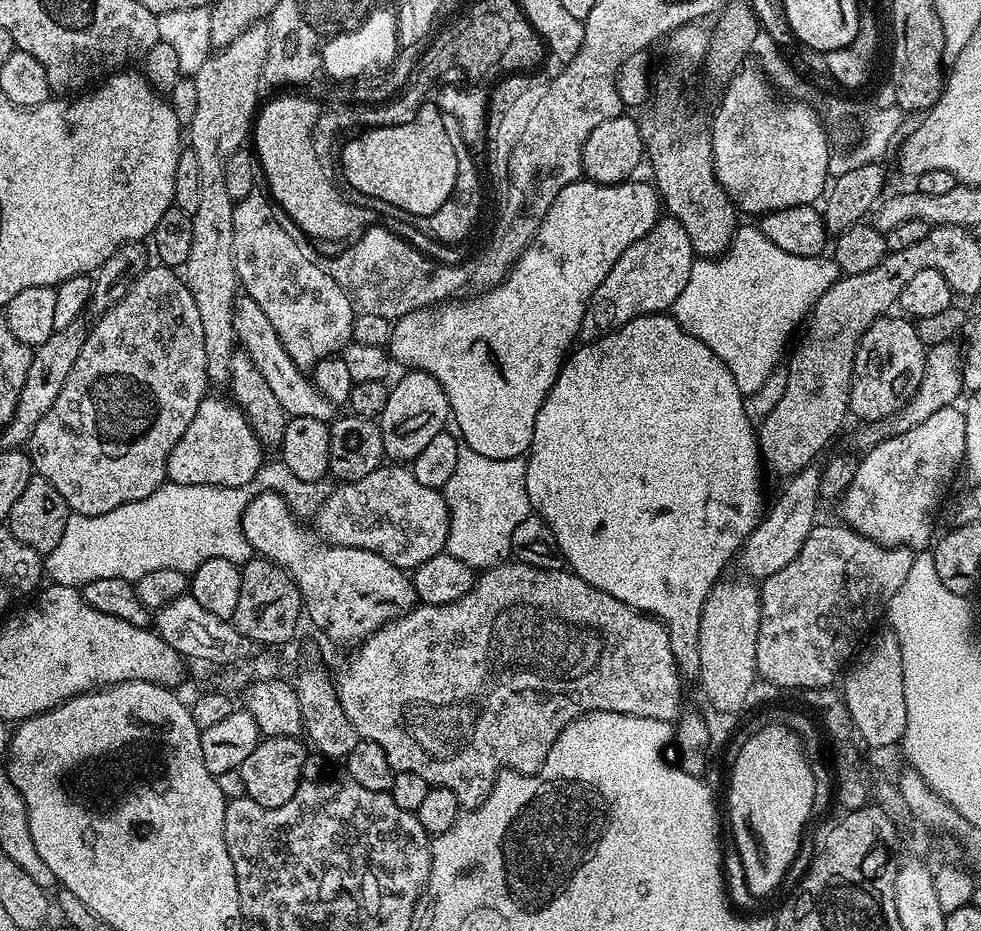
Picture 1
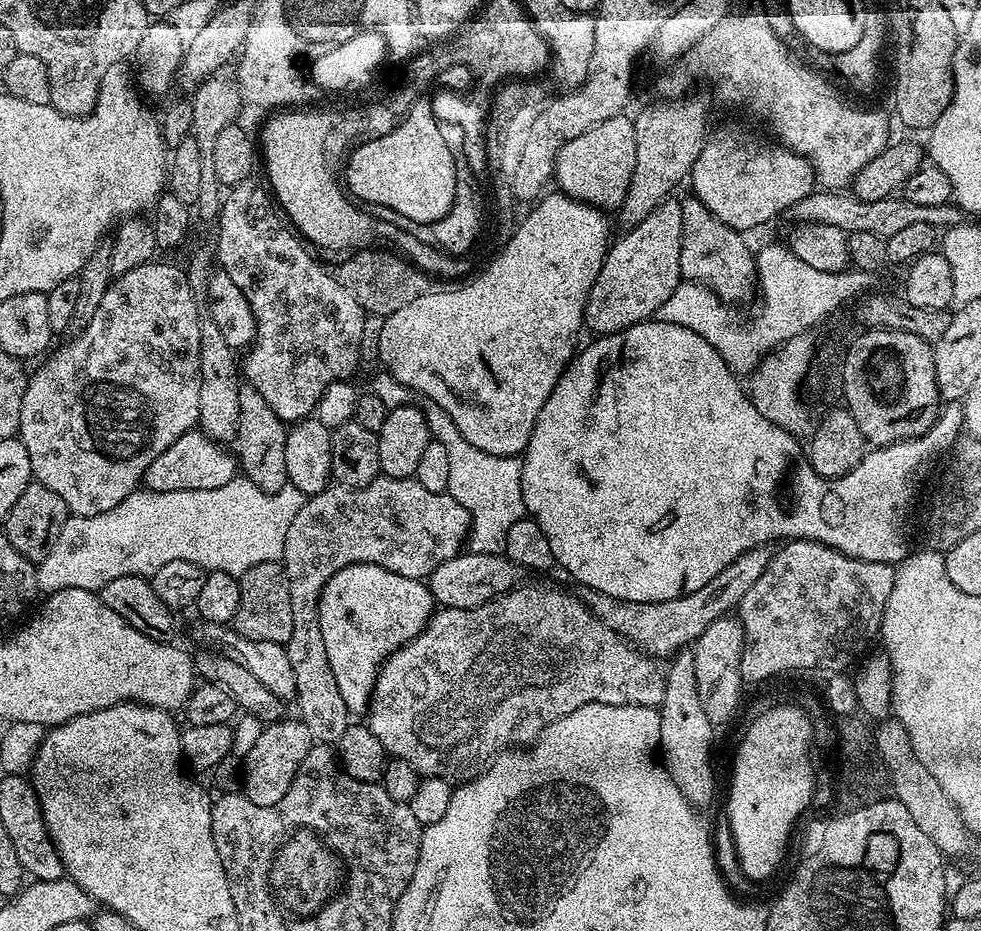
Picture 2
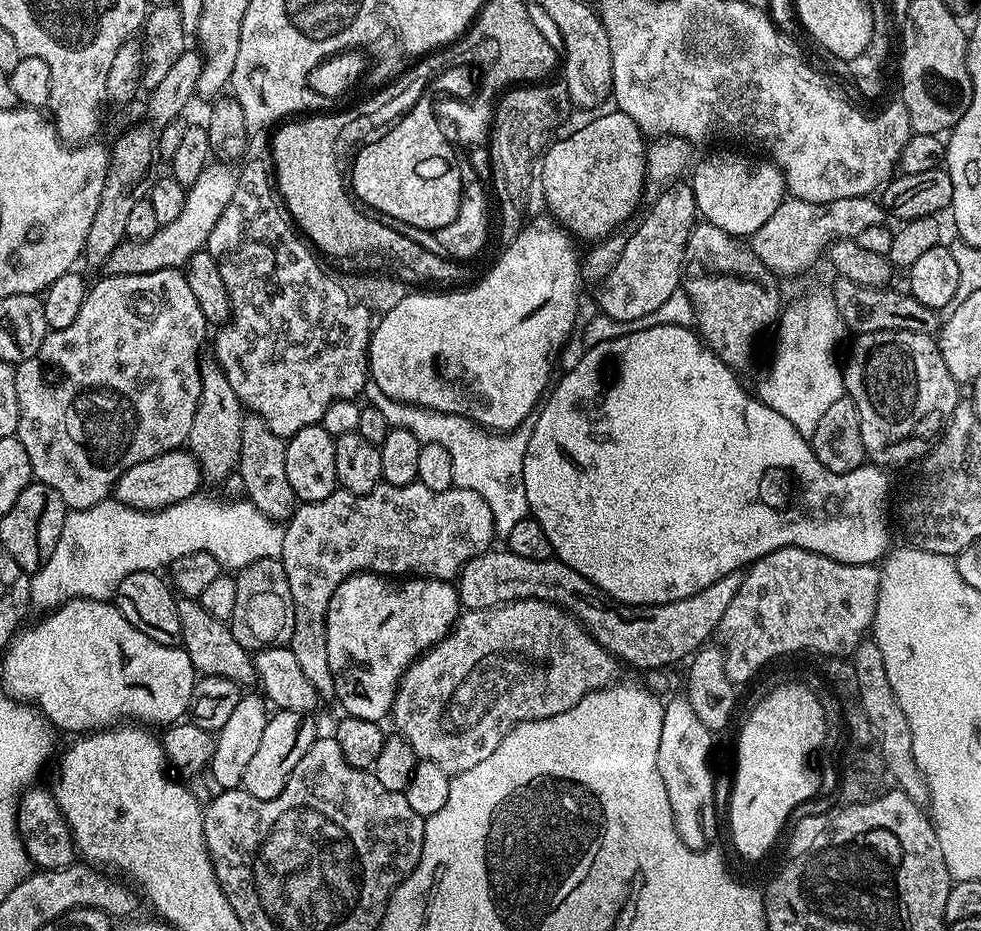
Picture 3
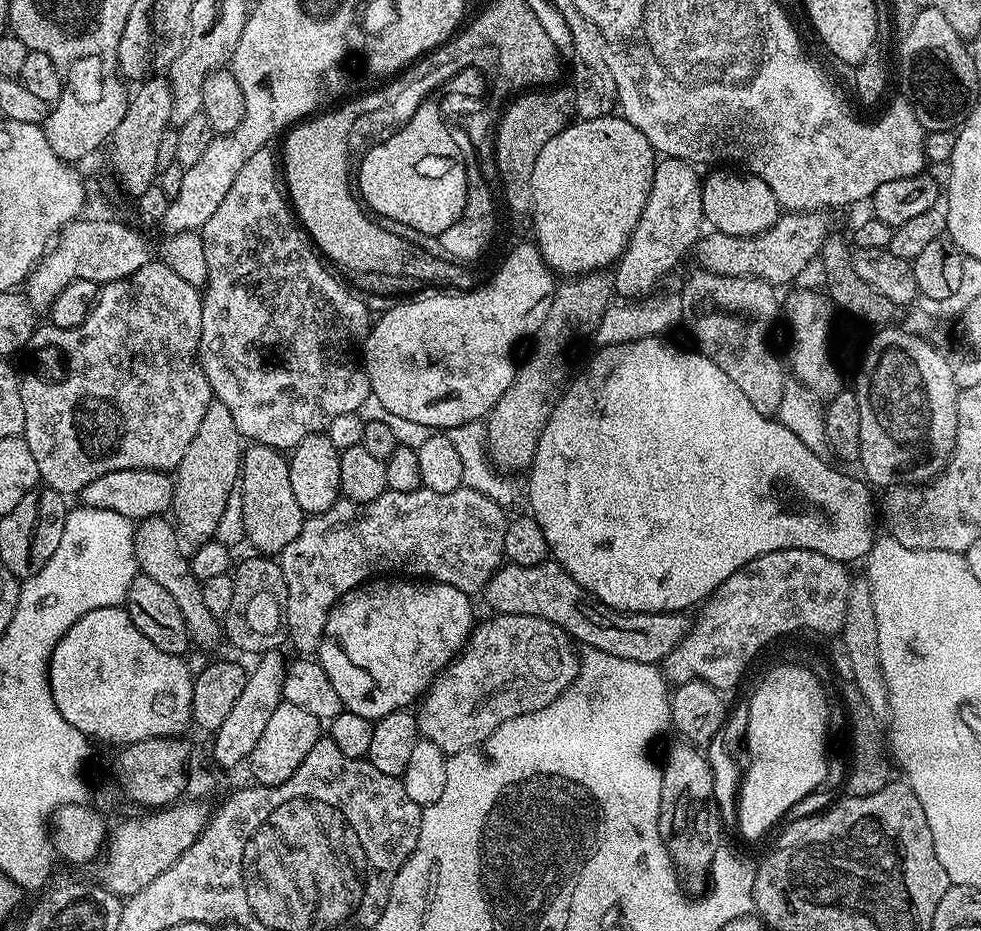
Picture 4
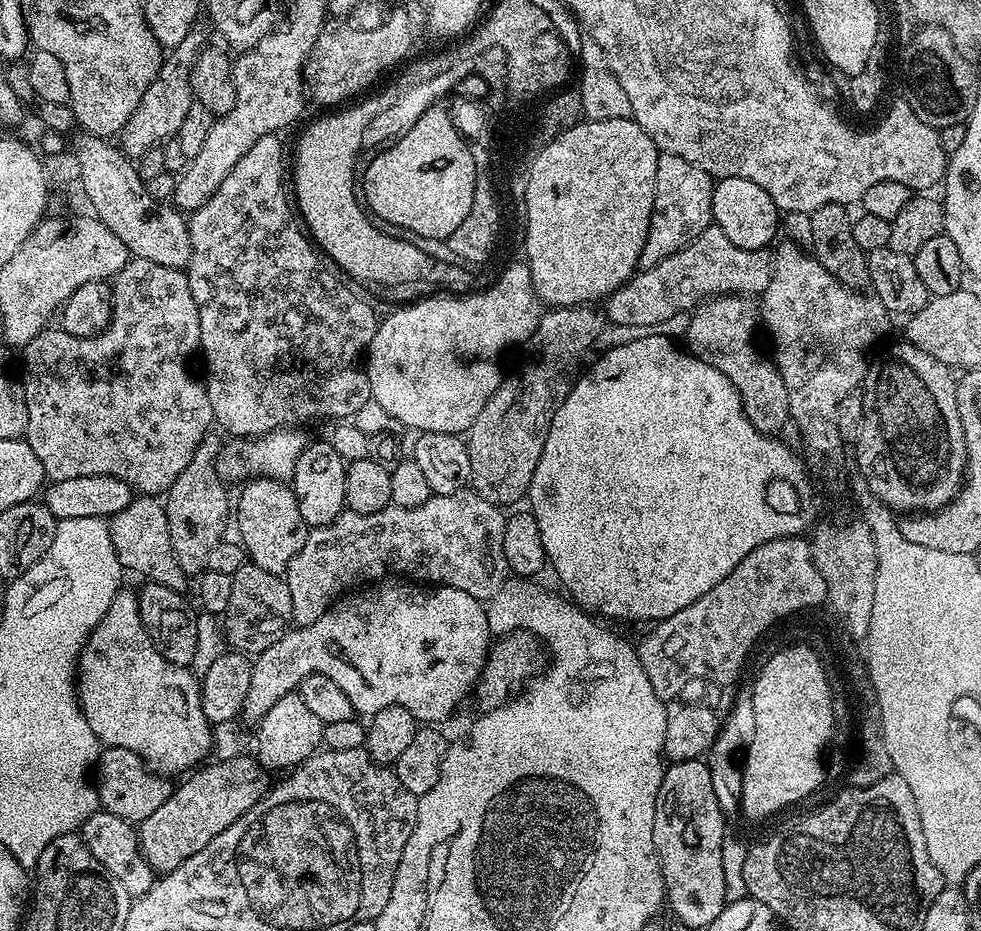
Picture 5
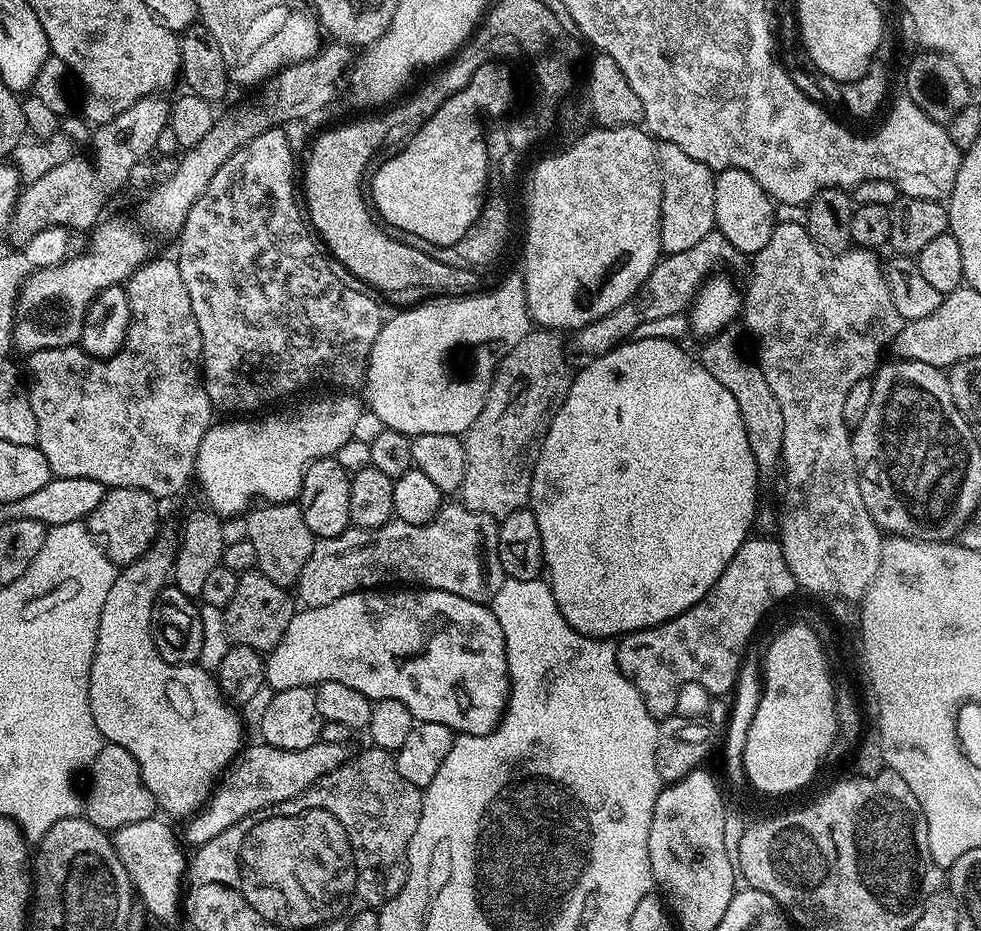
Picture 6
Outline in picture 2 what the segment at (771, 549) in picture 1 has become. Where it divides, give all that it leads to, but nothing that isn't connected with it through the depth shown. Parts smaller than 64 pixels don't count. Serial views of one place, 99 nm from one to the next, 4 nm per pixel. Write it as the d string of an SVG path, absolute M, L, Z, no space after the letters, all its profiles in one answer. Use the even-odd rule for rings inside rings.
M767 547L746 550L718 578L706 582L702 590L694 590L694 594L679 596L666 602L626 602L622 598L610 598L592 588L584 588L582 599L588 609L595 614L610 630L614 630L620 637L627 640L635 648L645 652L653 658L672 658L681 649L687 649L695 644L696 639L718 618L729 615L739 609L742 598L746 598L746 590L762 578L766 566L772 561L772 552ZM732 608L732 609L731 609Z

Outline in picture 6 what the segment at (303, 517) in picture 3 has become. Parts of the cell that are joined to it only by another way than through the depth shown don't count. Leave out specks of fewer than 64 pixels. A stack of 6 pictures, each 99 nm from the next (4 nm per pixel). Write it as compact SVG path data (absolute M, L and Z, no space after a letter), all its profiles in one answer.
M462 502L455 503L445 503L440 513L422 526L393 518L388 524L377 528L350 526L334 538L317 539L314 550L310 550L310 558L306 558L306 566L302 566L302 574L294 586L298 600L300 595L299 603L305 608L326 606L330 602L338 602L338 598L351 592L376 590L381 586L395 585L392 584L395 580L401 580L404 583L401 585L404 586L433 588L458 594L458 598L466 598L470 602L488 604L494 598L494 594L502 590L502 582L506 578L502 570L502 558L498 558L500 525L497 517L470 510Z

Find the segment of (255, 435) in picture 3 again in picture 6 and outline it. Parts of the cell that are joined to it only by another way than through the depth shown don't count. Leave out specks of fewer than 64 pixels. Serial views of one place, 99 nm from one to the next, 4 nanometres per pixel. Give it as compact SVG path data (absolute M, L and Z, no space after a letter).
M261 503L247 513L248 521L244 524L243 535L254 542L256 568L270 582L291 589L302 574L302 566L306 566L306 558L310 558L310 550L314 550L317 537L312 535L310 526L306 526L306 518L302 518L299 503L269 504Z

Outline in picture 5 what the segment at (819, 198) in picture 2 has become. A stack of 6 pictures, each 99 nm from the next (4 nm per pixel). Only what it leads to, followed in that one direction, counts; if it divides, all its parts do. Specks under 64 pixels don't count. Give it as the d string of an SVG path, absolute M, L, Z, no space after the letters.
M718 227L702 230L678 254L662 258L658 266L637 271L622 287L614 290L602 304L607 323L618 326L656 326L674 314L691 313L696 305L713 296L759 297L770 286L774 256L771 251L742 250L734 246Z

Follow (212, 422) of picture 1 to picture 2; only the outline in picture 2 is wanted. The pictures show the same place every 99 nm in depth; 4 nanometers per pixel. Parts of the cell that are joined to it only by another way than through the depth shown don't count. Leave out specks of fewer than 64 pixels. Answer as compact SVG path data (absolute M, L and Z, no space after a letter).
M199 430L182 434L178 442L166 446L154 462L144 471L143 487L150 492L173 492L174 490L214 490L237 479L238 460L225 445L218 444Z

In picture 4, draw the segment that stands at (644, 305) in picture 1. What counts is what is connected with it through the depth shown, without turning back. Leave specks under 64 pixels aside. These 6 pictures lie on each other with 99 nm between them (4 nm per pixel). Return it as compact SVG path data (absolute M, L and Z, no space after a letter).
M664 158L657 163L646 210L642 210L642 218L638 218L626 250L614 265L617 297L647 297L644 295L654 291L656 283L667 272L674 271L691 248L693 251L697 247L706 221L702 210L702 176L696 172L699 171L686 160Z

